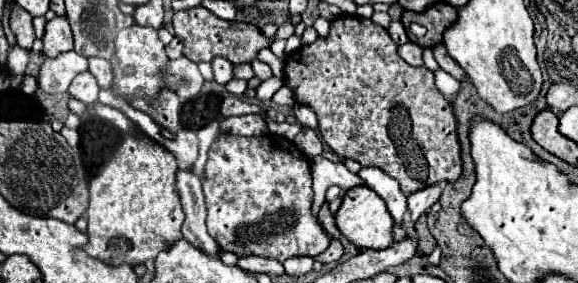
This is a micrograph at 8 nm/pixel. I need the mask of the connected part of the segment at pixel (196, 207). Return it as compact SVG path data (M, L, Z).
M178 170L176 186L180 192L184 216L186 216L182 224L182 236L194 246L200 246L200 250L204 250L206 254L220 256L218 244L206 230L206 204L204 204L200 180L192 172Z

